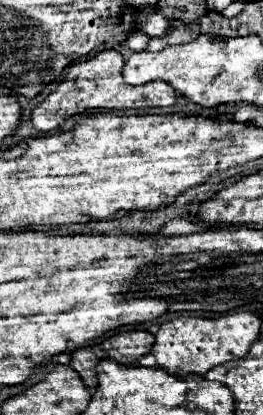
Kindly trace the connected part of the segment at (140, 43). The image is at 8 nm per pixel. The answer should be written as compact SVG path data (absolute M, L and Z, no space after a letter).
M135 32L125 42L125 46L129 50L133 50L133 52L143 52L147 48L147 44L149 44L149 36L145 32Z

